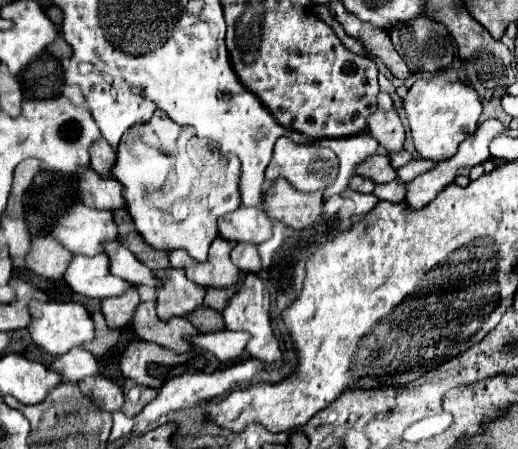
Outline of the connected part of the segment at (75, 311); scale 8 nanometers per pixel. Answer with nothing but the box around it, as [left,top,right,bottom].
[28,301,94,355]

